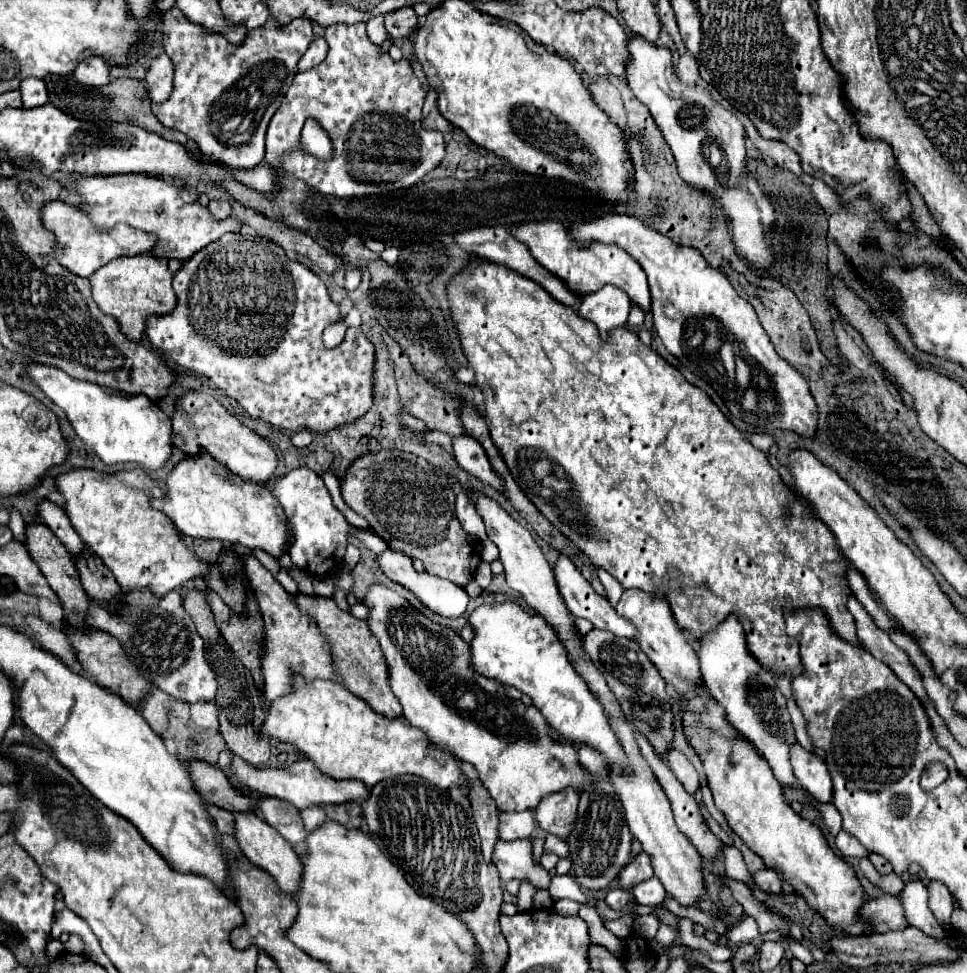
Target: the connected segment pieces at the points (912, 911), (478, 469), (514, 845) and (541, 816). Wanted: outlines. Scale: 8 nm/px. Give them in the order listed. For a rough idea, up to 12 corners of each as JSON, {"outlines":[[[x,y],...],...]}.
{"outlines":[[[920,880],[902,890],[908,924],[932,938],[948,938],[928,908]],[[472,436],[454,440],[456,462],[496,492],[504,494],[500,474]],[[532,838],[500,840],[494,864],[502,882],[528,880],[540,890],[551,883],[534,862]],[[572,788],[550,794],[534,814],[542,830],[566,840],[578,816]]]}

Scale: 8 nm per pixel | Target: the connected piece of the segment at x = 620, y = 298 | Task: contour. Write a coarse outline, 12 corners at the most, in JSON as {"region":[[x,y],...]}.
{"region":[[604,286],[580,302],[578,314],[608,338],[622,328],[630,300]]}

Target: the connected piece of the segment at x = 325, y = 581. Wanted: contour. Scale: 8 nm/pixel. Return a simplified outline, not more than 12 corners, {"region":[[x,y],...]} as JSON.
{"region":[[314,578],[318,596],[334,596],[332,578]]}

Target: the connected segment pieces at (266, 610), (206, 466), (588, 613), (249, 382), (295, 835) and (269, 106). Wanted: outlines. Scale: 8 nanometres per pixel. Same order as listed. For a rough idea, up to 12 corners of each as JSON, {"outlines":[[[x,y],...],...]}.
{"outlines":[[[254,558],[246,572],[264,618],[268,700],[304,682],[340,682],[330,646]],[[188,456],[152,500],[182,534],[288,552],[268,486]],[[568,556],[554,576],[572,616],[636,640],[632,622],[592,590]],[[268,236],[174,274],[160,356],[252,418],[326,432],[374,402],[374,344]],[[280,798],[260,800],[262,818],[290,844],[306,840],[300,810]],[[164,14],[174,90],[154,116],[252,168],[312,22],[244,44]]]}

